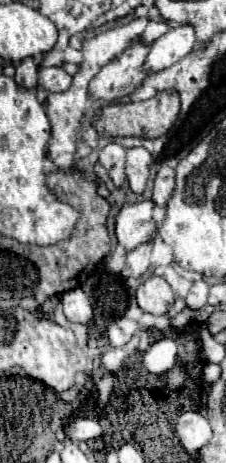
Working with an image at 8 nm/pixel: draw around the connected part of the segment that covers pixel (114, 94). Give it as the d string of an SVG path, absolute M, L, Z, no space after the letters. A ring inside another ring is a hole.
M137 42L135 46L127 48L121 56L105 64L99 74L89 82L89 94L95 100L121 100L129 96L137 86L141 86L145 72L141 70L145 58L149 54L149 46Z

